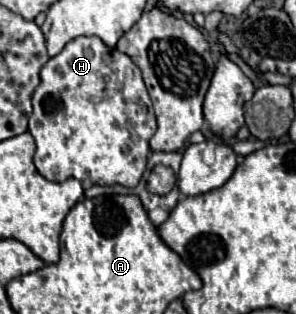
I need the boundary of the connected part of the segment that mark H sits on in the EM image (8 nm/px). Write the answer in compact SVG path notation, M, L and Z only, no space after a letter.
M77 37L77 39L71 39L61 53L57 53L55 57L51 57L39 71L39 87L35 89L33 93L33 113L29 117L29 133L35 137L35 143L37 143L37 151L35 151L35 167L37 171L49 179L49 181L65 181L71 177L80 181L91 179L93 183L97 185L123 185L123 187L135 187L145 171L145 165L147 165L147 157L149 157L149 139L153 137L155 129L157 129L157 123L155 123L155 113L153 113L153 105L151 105L151 97L147 93L147 87L143 83L143 77L141 77L141 71L139 67L131 61L129 55L117 51L117 49L111 49L107 47L101 39L97 37Z

